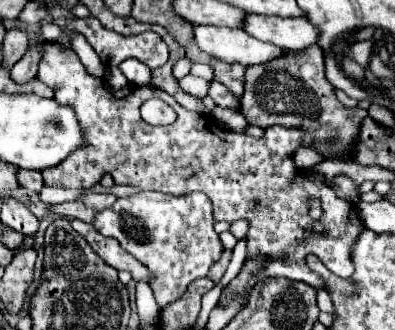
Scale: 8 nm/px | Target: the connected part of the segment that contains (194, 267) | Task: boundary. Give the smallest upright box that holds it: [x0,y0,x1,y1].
[92,192,222,308]

